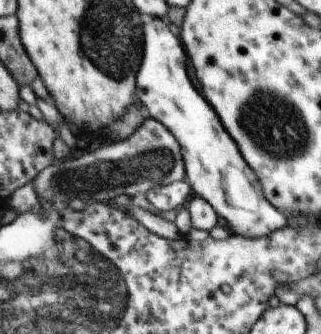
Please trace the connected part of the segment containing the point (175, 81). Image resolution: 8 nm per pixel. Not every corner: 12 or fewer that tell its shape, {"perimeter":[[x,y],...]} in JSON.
{"perimeter":[[166,20],[144,22],[135,97],[177,140],[193,196],[230,232],[287,217],[188,77]]}

